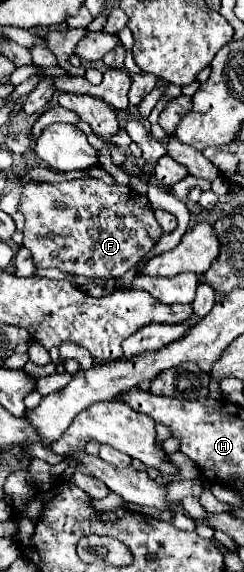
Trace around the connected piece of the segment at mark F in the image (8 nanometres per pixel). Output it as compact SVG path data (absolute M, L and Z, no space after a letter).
M95 178L83 180L63 180L63 182L43 182L29 184L21 196L19 210L25 216L23 246L33 254L33 264L37 268L59 268L69 274L81 274L87 278L119 278L129 268L133 268L163 234L149 200L145 196L133 196L123 186L109 186Z

